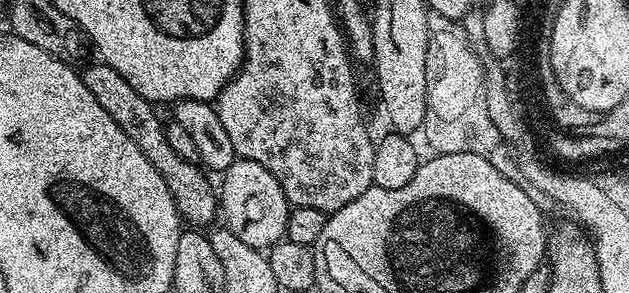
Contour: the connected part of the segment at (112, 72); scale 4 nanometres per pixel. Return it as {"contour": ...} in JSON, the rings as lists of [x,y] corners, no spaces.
{"contour":[[[95,60],[92,66],[86,66],[81,70],[85,88],[89,88],[89,92],[93,92],[93,97],[97,99],[97,104],[101,104],[101,108],[105,108],[105,112],[117,120],[117,128],[121,128],[121,132],[125,132],[125,136],[129,136],[129,140],[133,140],[137,148],[145,152],[145,160],[149,160],[149,164],[161,172],[179,210],[180,219],[195,228],[210,227],[210,222],[217,218],[217,190],[214,185],[211,187],[204,167],[199,162],[190,162],[177,156],[177,152],[169,148],[164,119],[159,119],[159,114],[155,111],[158,109],[145,96],[141,96],[137,88],[133,88],[133,84],[129,84],[129,80],[125,80],[117,68],[102,60]]]}

